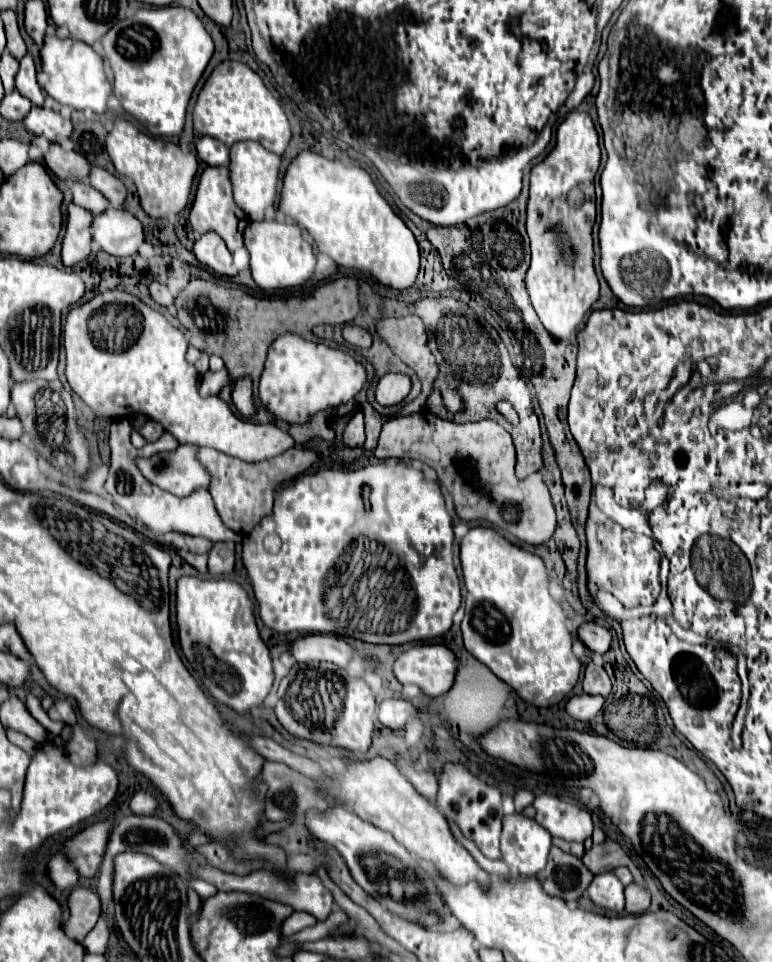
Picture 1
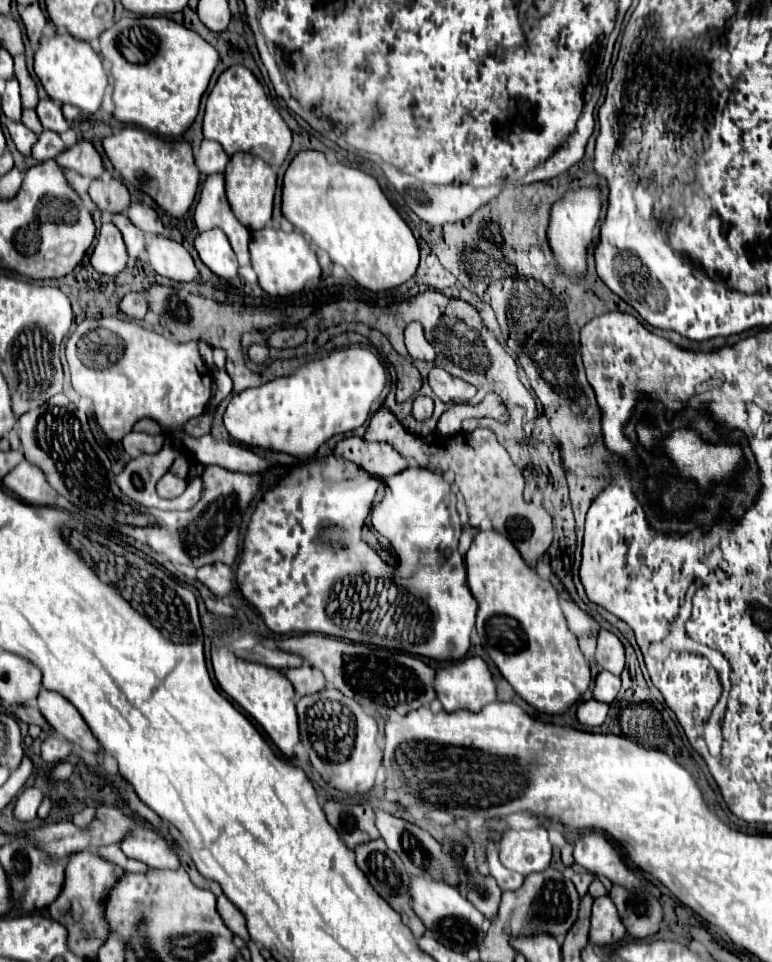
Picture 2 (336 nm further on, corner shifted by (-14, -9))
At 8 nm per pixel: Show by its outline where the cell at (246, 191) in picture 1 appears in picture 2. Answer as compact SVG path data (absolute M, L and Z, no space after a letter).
M236 153L230 157L230 163L224 175L226 175L226 195L238 221L242 221L242 225L246 225L252 231L264 229L266 223L272 219L276 171L266 161L262 161L252 153Z

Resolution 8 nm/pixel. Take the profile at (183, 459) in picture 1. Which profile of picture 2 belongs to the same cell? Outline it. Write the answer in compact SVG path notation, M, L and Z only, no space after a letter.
M166 473L166 475L158 481L156 489L158 489L158 495L160 495L162 499L174 499L174 497L178 497L178 495L184 493L184 489L186 489L186 479L176 477L174 473Z

